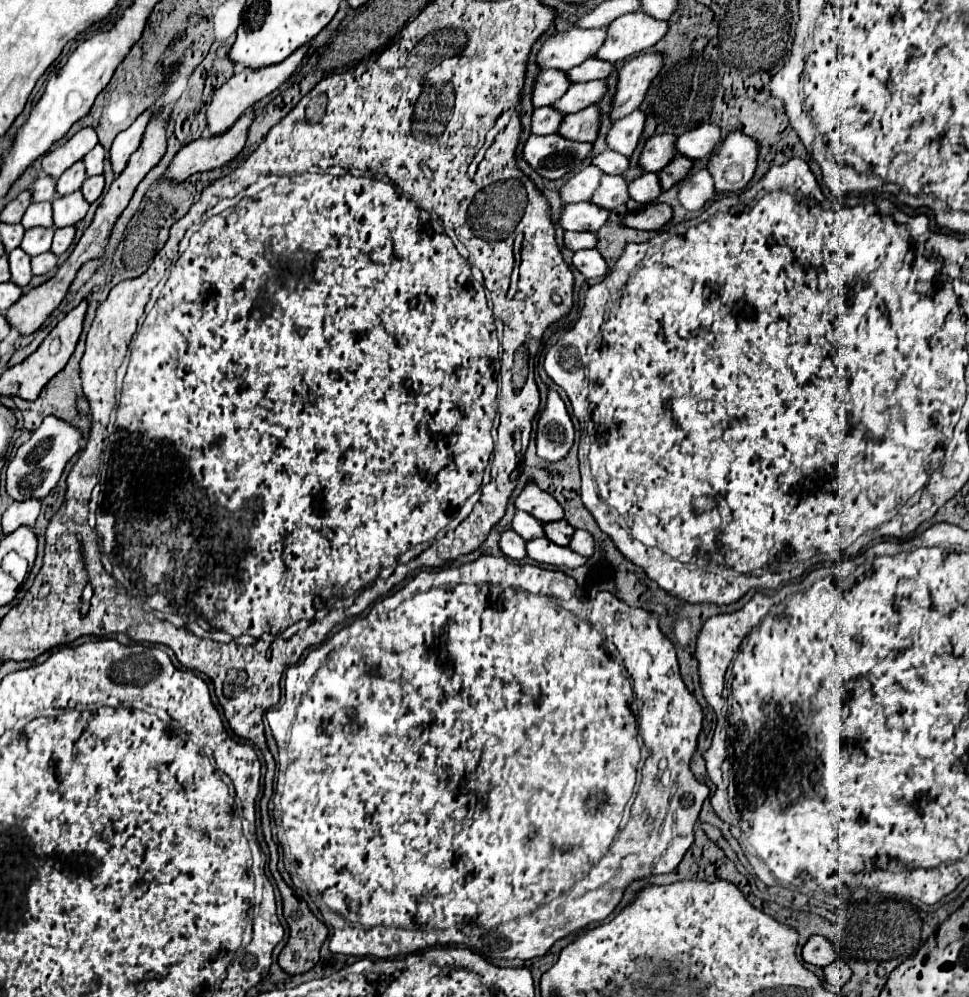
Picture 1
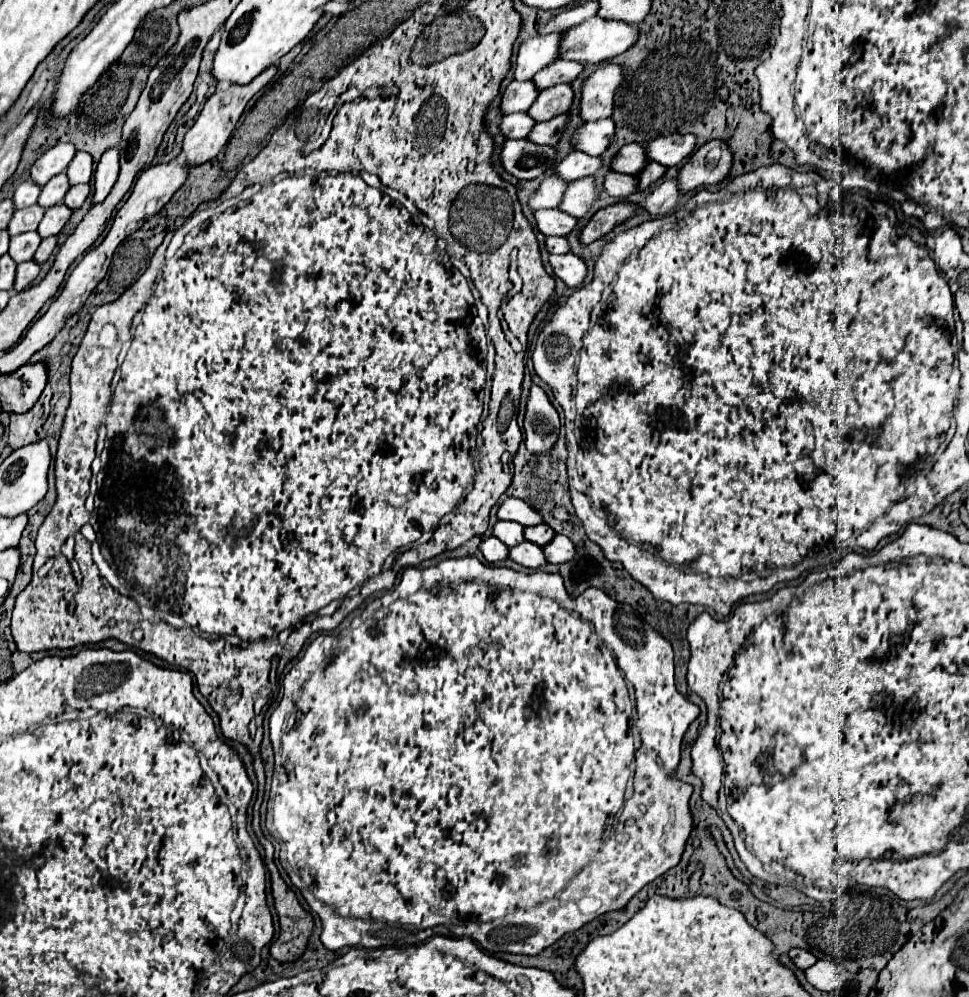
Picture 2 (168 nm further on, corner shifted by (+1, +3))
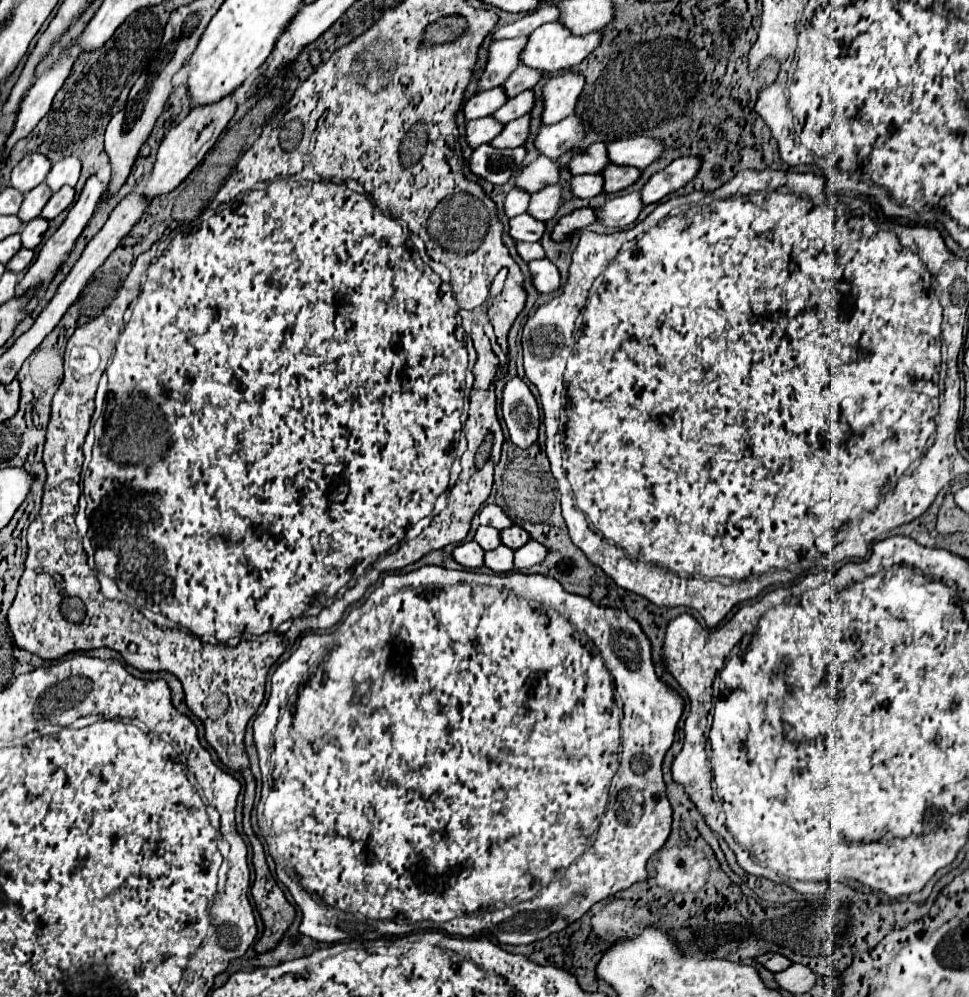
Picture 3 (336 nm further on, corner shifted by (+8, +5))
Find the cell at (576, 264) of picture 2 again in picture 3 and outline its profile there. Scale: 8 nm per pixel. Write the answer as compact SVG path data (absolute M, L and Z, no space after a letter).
M548 258L532 260L530 262L530 272L534 276L534 286L536 286L538 292L556 292L560 288L558 268Z

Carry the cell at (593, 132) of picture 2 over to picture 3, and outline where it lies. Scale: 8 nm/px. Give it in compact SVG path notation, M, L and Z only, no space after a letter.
M576 114L560 120L558 124L544 126L538 136L536 136L536 148L548 156L548 158L558 158L564 152L572 150L586 138L586 130L582 124L582 118Z

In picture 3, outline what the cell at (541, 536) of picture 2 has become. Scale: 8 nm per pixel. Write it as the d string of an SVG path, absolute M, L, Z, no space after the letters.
M510 526L510 528L502 530L502 544L512 550L522 548L528 540L530 540L530 534L526 534L526 530L522 530L520 526Z

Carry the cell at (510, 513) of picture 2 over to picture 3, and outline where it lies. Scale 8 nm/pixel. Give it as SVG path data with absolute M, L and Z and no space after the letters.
M488 504L480 512L480 524L490 524L498 530L504 530L504 528L510 528L514 522L508 518L508 514L498 504Z

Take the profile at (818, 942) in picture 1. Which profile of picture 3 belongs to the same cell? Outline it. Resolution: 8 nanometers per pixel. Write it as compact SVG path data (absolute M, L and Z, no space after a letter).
M768 952L768 954L762 954L760 958L756 958L760 964L764 964L768 970L772 970L772 972L782 972L782 970L786 970L788 966L792 966L792 962L786 958L786 956L782 956L782 954L772 954L772 952Z

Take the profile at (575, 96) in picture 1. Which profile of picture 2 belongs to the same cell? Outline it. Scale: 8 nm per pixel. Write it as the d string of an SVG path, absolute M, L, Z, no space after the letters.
M557 84L537 94L537 100L531 104L527 114L535 122L551 120L557 114L565 114L573 102L573 92L569 84Z

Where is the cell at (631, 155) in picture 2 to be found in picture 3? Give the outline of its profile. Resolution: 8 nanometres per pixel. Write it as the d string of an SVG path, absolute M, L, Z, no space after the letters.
M598 142L588 146L580 156L576 156L570 162L570 170L572 174L600 174L606 166L610 164L610 160L606 158L606 144Z

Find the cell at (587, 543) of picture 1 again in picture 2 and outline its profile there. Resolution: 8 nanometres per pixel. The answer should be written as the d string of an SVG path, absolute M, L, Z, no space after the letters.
M555 536L549 544L543 546L543 554L549 564L569 562L573 558L573 552L575 552L573 542L567 536Z

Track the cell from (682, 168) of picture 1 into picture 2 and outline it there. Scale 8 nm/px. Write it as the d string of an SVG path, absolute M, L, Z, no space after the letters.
M649 162L635 178L637 178L637 190L647 190L657 178L661 178L665 174L665 168L661 168L661 164L653 164Z

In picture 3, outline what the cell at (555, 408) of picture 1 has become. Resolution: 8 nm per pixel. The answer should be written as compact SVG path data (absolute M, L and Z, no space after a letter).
M512 378L504 386L502 414L510 432L510 440L516 446L526 448L538 440L540 428L538 402L530 388L520 378Z

